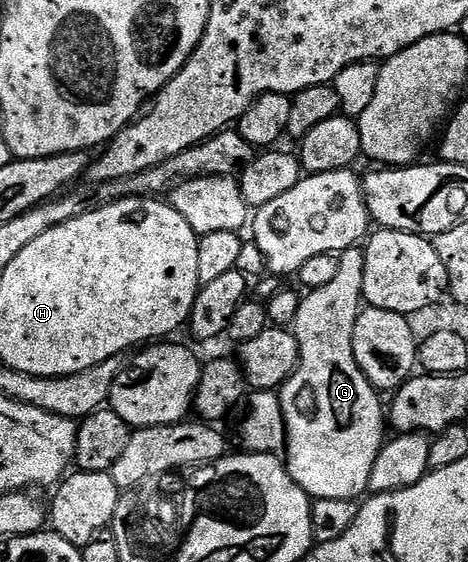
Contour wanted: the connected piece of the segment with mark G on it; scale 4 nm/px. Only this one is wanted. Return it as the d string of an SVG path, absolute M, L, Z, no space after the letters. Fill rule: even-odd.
M359 247L344 249L338 254L337 276L325 283L325 287L310 290L307 297L300 300L293 322L293 332L299 340L299 366L278 390L287 428L285 464L291 478L312 499L354 501L362 498L368 492L369 471L373 471L373 463L377 463L377 455L385 444L385 405L379 402L380 390L375 389L369 379L365 379L363 369L357 367L357 359L353 355L353 327L359 318L363 301L363 255L364 250Z

